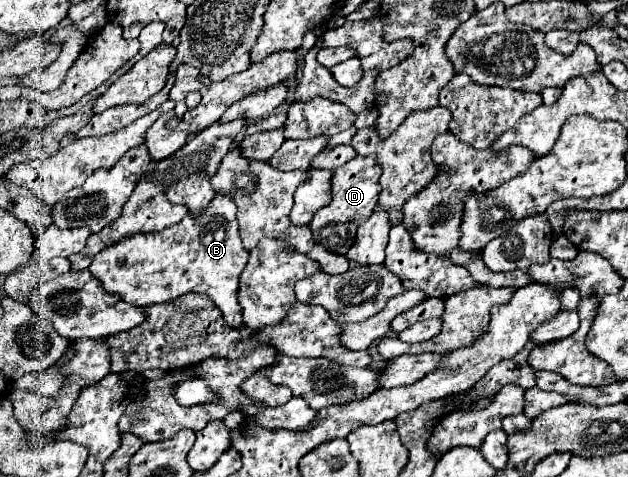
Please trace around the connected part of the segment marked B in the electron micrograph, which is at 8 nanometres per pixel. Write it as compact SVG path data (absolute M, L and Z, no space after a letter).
M215 193L213 203L201 215L187 213L177 225L159 233L133 233L105 247L95 255L89 271L103 283L105 291L113 291L123 301L141 307L173 301L187 291L209 295L221 309L225 321L249 341L251 331L241 323L237 301L237 283L247 263L247 251L239 237L235 213L233 199L225 193Z

